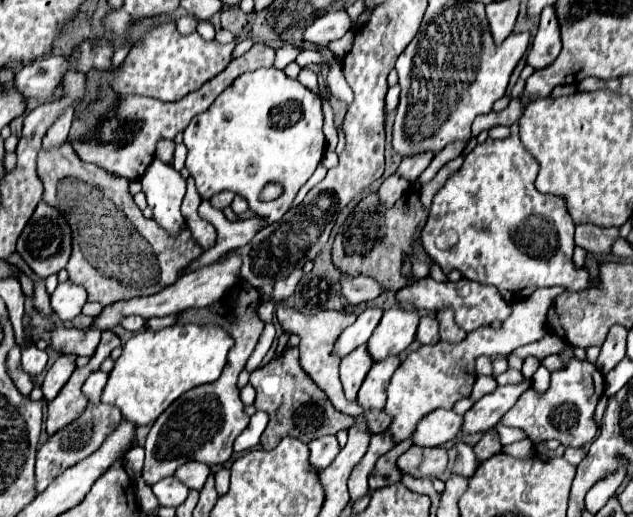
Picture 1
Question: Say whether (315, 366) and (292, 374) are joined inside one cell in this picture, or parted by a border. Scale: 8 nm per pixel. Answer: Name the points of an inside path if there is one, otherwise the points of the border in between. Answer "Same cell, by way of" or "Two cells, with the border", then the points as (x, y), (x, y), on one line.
Two cells, with the border (297, 347), (299, 349), (300, 367), (312, 379), (315, 386), (318, 386), (318, 389), (326, 394), (334, 409), (343, 414)

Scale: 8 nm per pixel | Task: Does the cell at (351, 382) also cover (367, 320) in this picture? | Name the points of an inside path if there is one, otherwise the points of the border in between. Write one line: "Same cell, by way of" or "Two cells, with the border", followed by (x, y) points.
Two cells, with the border (341, 358), (344, 358), (346, 357), (346, 355), (349, 355), (352, 351), (355, 351), (358, 347), (360, 347), (360, 345), (367, 344)

